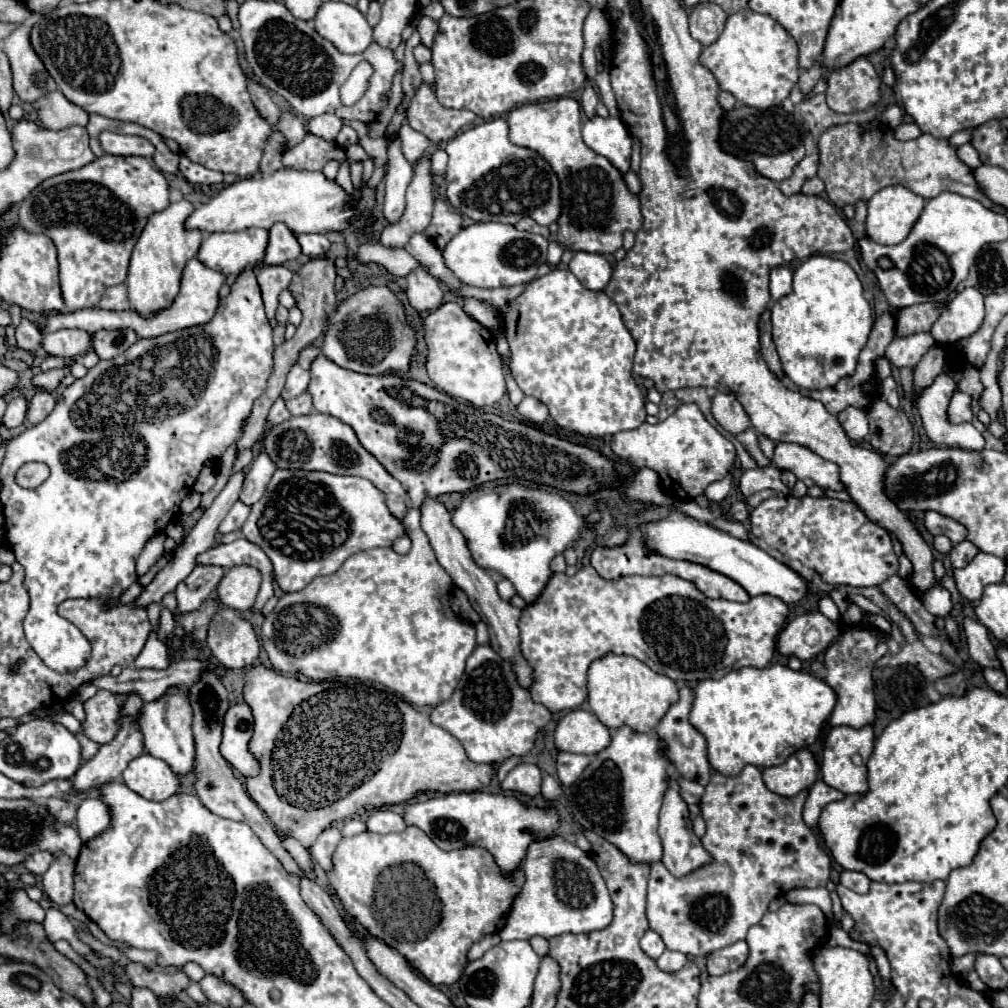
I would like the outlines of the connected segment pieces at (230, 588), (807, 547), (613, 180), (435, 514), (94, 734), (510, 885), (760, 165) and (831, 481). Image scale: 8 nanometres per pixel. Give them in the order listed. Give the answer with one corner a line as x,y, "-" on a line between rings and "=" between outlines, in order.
234,566
230,568
220,584
218,584
218,598
224,606
244,612
254,606
258,588
260,588
260,572
250,566
=
768,498
750,513
751,533
764,538
772,550
780,550
790,560
800,560
804,566
812,568
820,574
826,584
832,586
880,586
884,580
898,572
898,558
892,550
892,542
888,532
870,522
866,514
850,502
840,502
834,498
=
556,98
548,102
538,104
524,104
520,108
514,108
508,114
508,126
510,126
510,140
516,146
530,148
538,152
546,162
552,166
554,174
560,180
560,200
562,200
562,212
558,218
558,242
566,246
572,252
584,250
584,252
596,252
596,254
614,254
618,248
622,248
622,236
626,230
636,232
642,226
642,214
640,214
640,200
636,194
630,194
622,172
602,154
596,154
590,150
582,140
582,118
580,118
580,104
572,98
=
426,498
422,504
422,530
428,534
430,544
436,552
438,562
442,564
442,568
450,574
454,586
458,586
460,590
466,592
472,608
480,614
480,618
488,624
490,630
490,644
492,648
506,660
512,660
514,664
514,672
518,676
518,682
524,688
530,688
532,684
532,668
528,666
528,662
522,658
520,654
520,630
518,630
518,618
520,618
520,608
514,608
510,602
502,600
498,596
496,590
496,582
480,568
474,564
470,550
466,546
464,536
460,534
458,528
454,528
452,520
450,520
450,512
444,508
444,504
440,504
436,498
=
98,690
92,698
88,698
84,702
84,710
86,710
86,720
82,722
82,732
94,740
94,742
110,742
114,740
114,736
119,731
120,703
116,700
116,696
108,690
=
408,826
406,830
392,834
374,834
366,830
358,836
342,838
332,860
334,870
328,872
328,878
344,910
374,938
398,950
408,960
408,964
424,974
424,978
432,984
458,982
462,970
468,964
468,948
482,936
496,934
504,928
510,906
524,884
522,870
518,870
514,878
504,878
490,852
486,852
484,848
470,846
444,852
416,826
=
738,106
724,112
720,122
720,146
724,152
748,160
758,174
774,182
782,182
794,170
794,166
804,158
804,138
806,126
792,114
778,108
758,110
752,106
=
788,442
776,444
772,464
778,466
780,470
794,472
796,478
802,480
808,488
820,486
824,490
844,490
838,466
834,462
820,458
818,454
800,444

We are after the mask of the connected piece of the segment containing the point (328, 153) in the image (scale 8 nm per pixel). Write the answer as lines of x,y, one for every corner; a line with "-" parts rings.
308,134
304,142
300,142
284,154
282,168
316,172
322,170
324,164
330,160
338,160
342,164
348,160
348,156
335,141
326,141
314,134

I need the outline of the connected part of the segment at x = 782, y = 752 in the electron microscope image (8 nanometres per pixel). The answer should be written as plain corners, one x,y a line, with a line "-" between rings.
770,664
766,668
740,668
728,672
720,680
702,680
694,688
696,700
690,712
690,724
706,736
710,766
722,774
738,774
746,764
778,766
794,750
802,750
816,742
818,734
836,706
836,692
814,674
790,670
784,664

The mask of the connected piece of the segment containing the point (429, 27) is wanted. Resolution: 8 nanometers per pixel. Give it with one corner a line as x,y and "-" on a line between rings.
422,16
422,18
420,18
420,22
418,22
418,32
420,32
420,38
422,38
422,44
424,44
424,46
432,48
436,30
438,30
438,26
436,26
436,22
434,22
432,18
428,18
428,16

